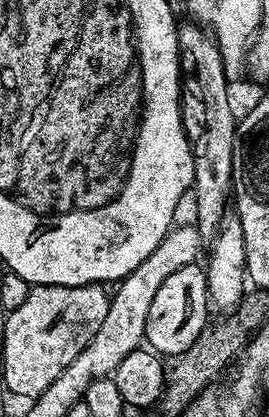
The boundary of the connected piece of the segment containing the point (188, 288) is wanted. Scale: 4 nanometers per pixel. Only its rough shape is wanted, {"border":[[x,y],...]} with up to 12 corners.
{"border":[[177,268],[149,307],[145,342],[180,356],[208,329],[207,272]]}

